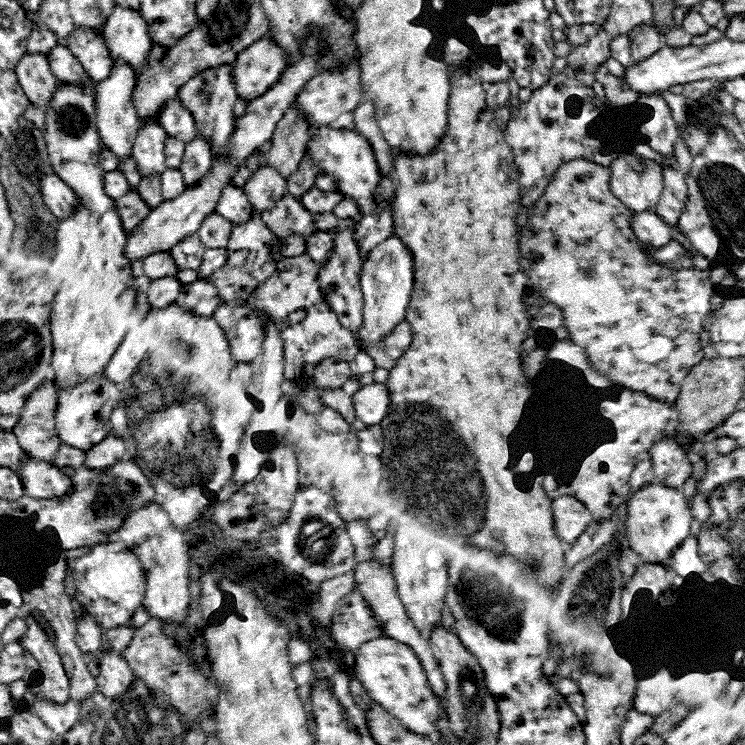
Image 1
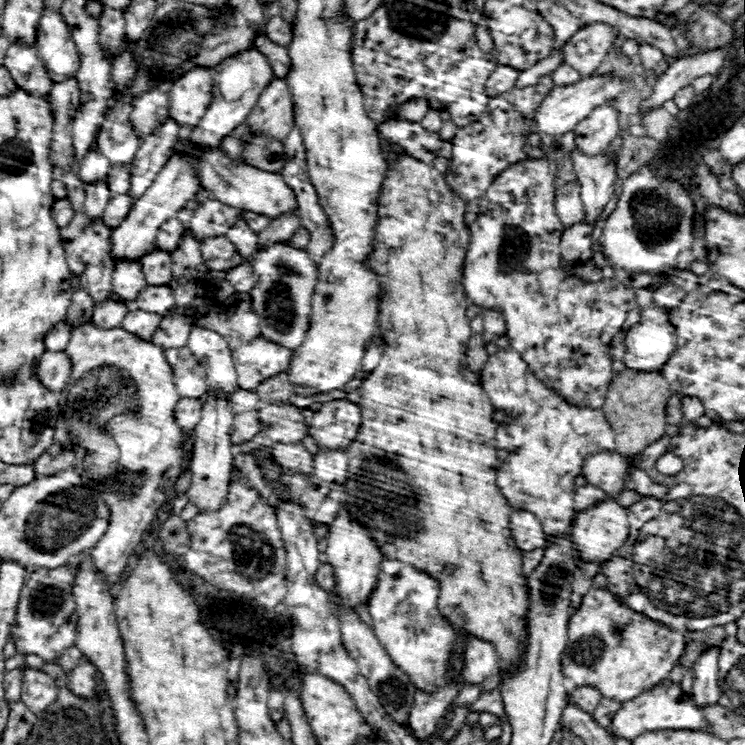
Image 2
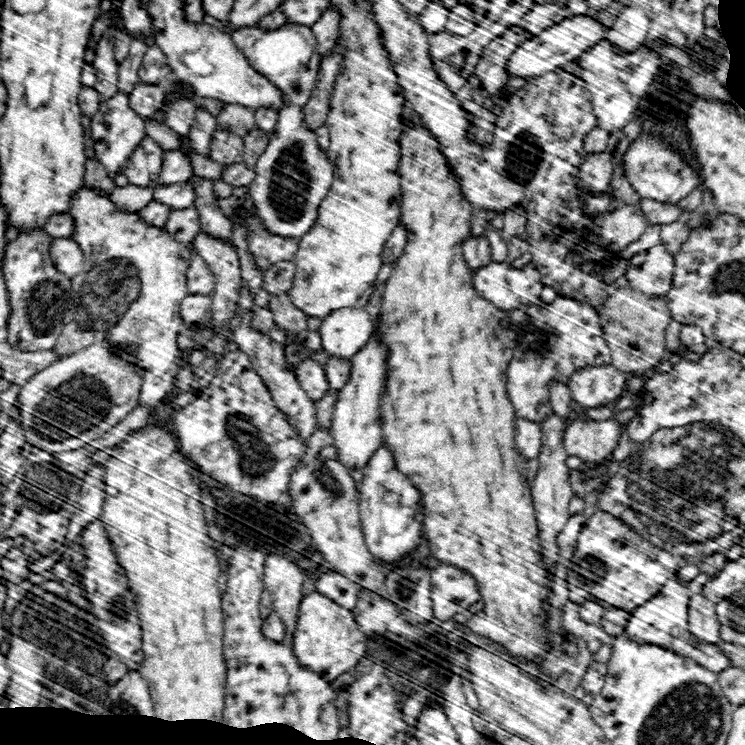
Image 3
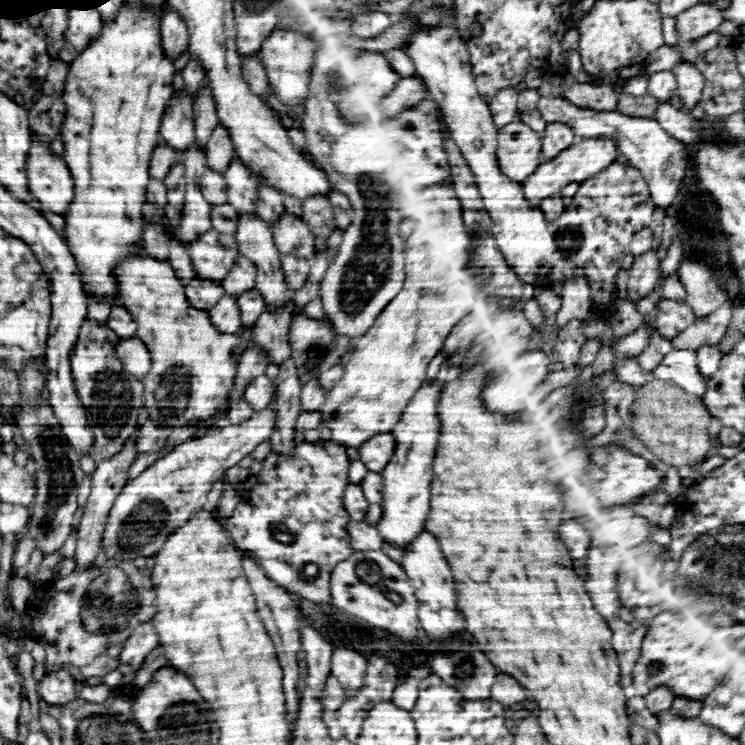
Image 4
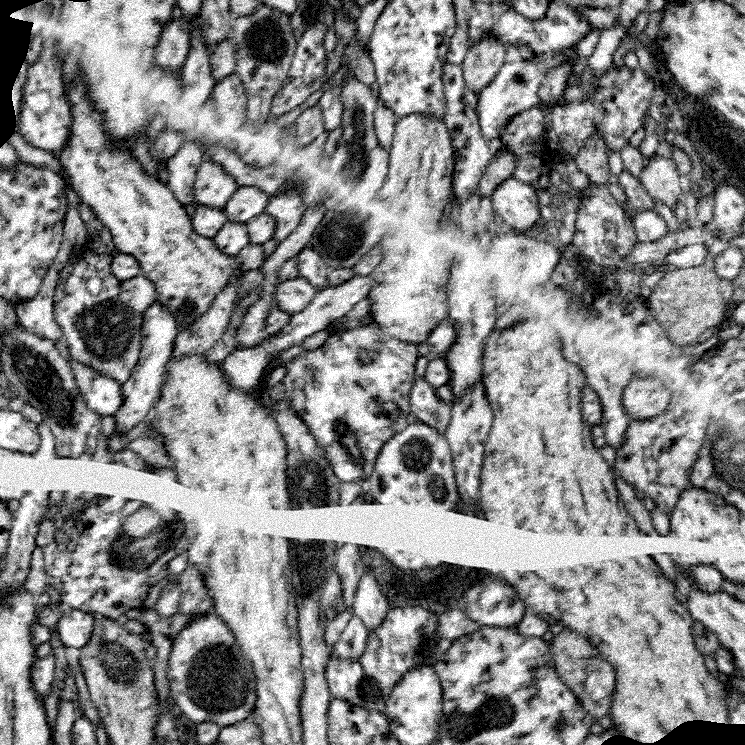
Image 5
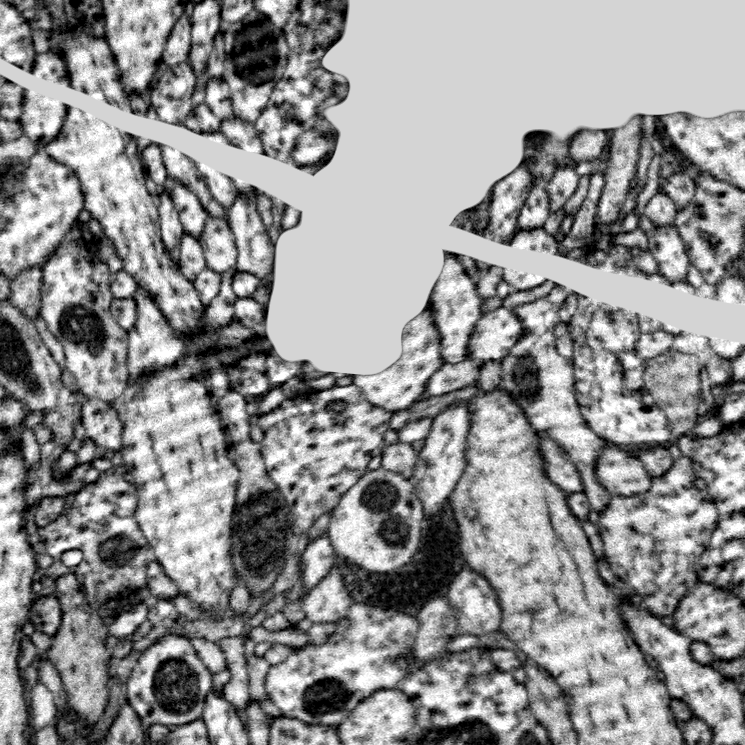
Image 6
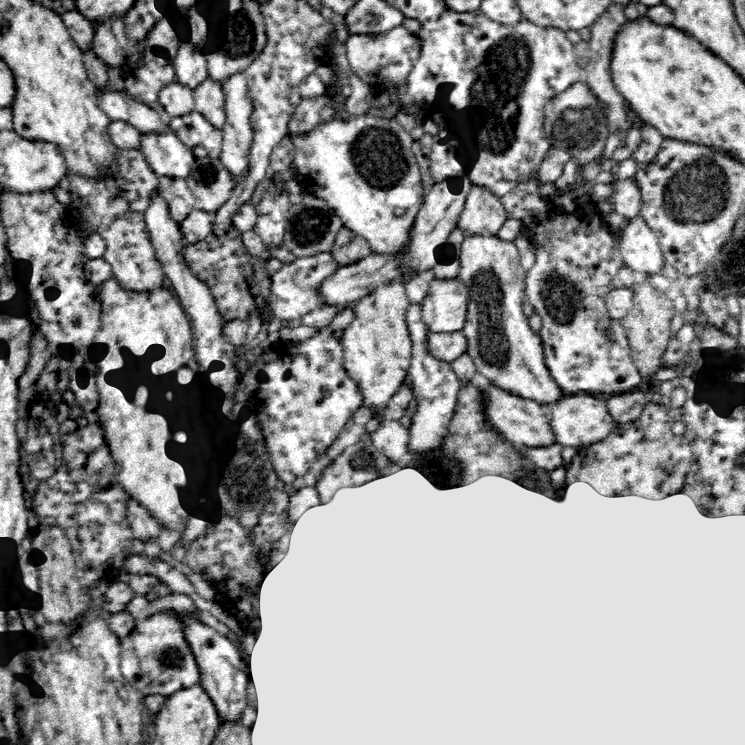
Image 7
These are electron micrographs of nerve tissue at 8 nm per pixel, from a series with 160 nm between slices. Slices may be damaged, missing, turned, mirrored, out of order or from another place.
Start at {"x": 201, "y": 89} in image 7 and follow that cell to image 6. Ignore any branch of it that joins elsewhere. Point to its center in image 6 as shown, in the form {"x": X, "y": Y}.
{"x": 244, "y": 137}

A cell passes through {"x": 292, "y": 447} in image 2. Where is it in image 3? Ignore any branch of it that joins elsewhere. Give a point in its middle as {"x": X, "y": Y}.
{"x": 312, "y": 378}

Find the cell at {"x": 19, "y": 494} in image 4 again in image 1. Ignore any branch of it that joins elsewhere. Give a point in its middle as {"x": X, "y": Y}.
{"x": 44, "y": 481}

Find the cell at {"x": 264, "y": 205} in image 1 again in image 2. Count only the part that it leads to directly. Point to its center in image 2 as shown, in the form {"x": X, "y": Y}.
{"x": 214, "y": 219}

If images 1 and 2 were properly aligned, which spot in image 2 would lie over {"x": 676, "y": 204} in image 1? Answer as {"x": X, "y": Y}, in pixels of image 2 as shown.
{"x": 595, "y": 217}

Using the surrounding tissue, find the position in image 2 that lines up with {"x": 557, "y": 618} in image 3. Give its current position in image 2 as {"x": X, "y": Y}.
{"x": 568, "y": 696}

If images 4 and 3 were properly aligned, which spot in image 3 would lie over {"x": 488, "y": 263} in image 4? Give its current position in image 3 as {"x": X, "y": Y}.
{"x": 427, "y": 172}

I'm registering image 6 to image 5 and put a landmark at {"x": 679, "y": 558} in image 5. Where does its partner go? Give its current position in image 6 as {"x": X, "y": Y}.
{"x": 665, "y": 639}

